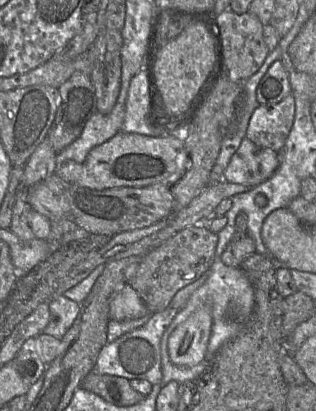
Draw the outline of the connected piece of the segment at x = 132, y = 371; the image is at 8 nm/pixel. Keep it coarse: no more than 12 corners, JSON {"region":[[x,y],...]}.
{"region":[[210,269],[140,328],[107,343],[94,372],[162,381],[160,341]]}

